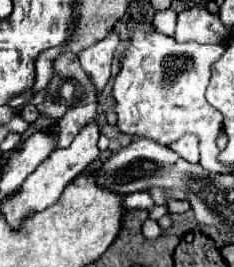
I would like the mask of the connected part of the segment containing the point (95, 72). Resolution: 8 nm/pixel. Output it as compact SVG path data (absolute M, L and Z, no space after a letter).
M110 31L110 35L104 41L80 51L80 55L78 55L82 69L88 73L90 81L96 89L96 99L102 95L102 91L110 79L110 65L112 65L116 45L118 45L118 35L116 35L116 31Z

